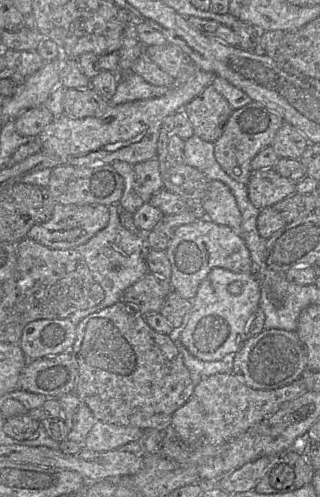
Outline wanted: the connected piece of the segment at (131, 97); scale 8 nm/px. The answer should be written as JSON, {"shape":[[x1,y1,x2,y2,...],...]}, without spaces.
{"shape":[[129,72,119,76,115,94,110,99,110,106,126,102,144,100,164,95,170,87,156,86,145,81,140,75]]}

